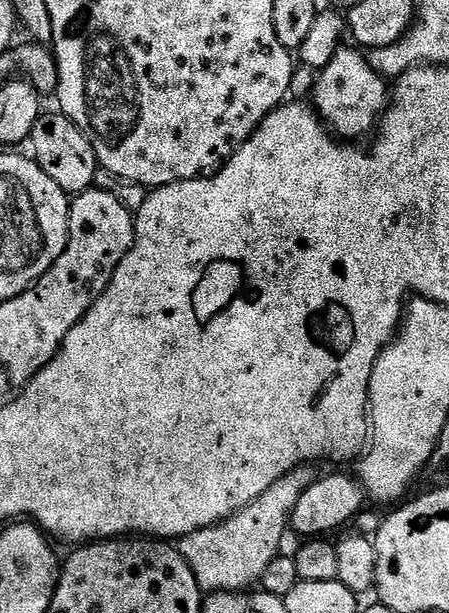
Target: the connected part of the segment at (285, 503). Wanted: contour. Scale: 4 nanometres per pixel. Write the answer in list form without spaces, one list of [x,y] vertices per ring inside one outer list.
[[[299,467],[284,475],[260,499],[248,503],[239,513],[234,513],[226,520],[204,527],[200,531],[192,531],[192,535],[177,538],[178,554],[192,567],[192,575],[196,575],[196,583],[207,594],[237,593],[257,586],[262,580],[268,563],[279,556],[280,549],[270,545],[270,541],[278,541],[285,535],[294,515],[294,505],[300,495],[318,480],[320,473],[314,467]]]

